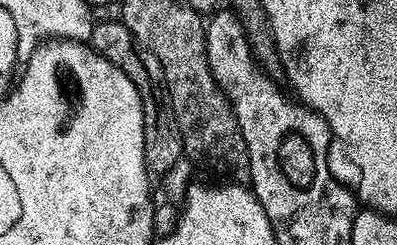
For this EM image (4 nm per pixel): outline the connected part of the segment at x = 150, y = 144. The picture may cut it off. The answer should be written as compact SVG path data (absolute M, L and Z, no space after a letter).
M122 20L99 22L92 28L89 40L99 54L104 55L113 65L117 65L133 81L138 89L143 106L143 124L145 125L145 161L152 172L167 171L184 158L183 138L177 125L177 117L173 113L173 101L167 95L167 82L163 76L161 65L153 53L142 50L132 31L122 23Z

